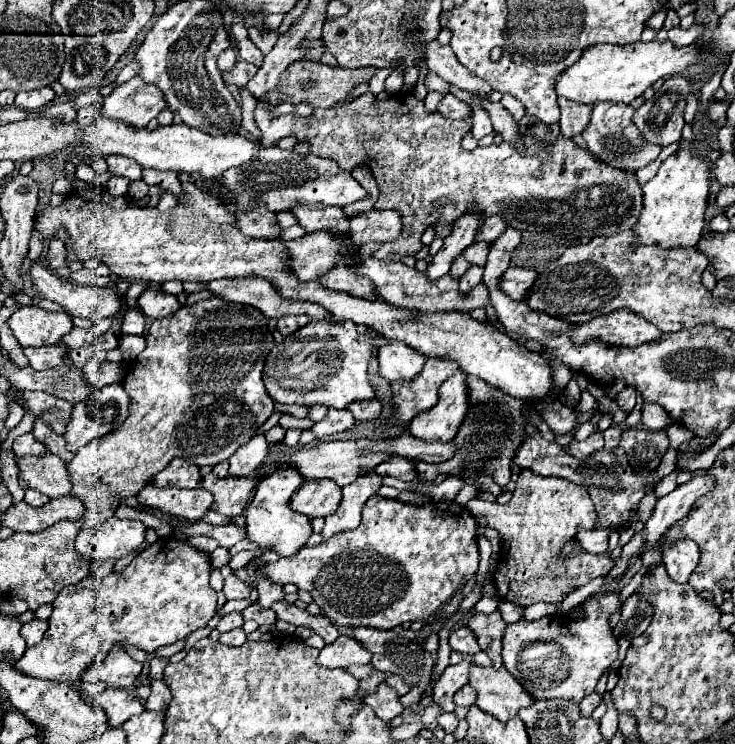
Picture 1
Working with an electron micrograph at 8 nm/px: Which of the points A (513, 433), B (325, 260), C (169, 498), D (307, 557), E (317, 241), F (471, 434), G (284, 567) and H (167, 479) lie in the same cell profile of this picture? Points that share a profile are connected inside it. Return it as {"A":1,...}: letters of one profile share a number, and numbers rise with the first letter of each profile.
{"A":1,"B":2,"C":3,"D":4,"E":2,"F":1,"G":4,"H":5}

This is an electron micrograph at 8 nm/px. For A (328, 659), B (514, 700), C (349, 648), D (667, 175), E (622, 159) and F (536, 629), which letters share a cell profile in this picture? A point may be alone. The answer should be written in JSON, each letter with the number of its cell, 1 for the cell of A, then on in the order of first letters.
{"A":1,"B":2,"C":1,"D":3,"E":4,"F":5}

